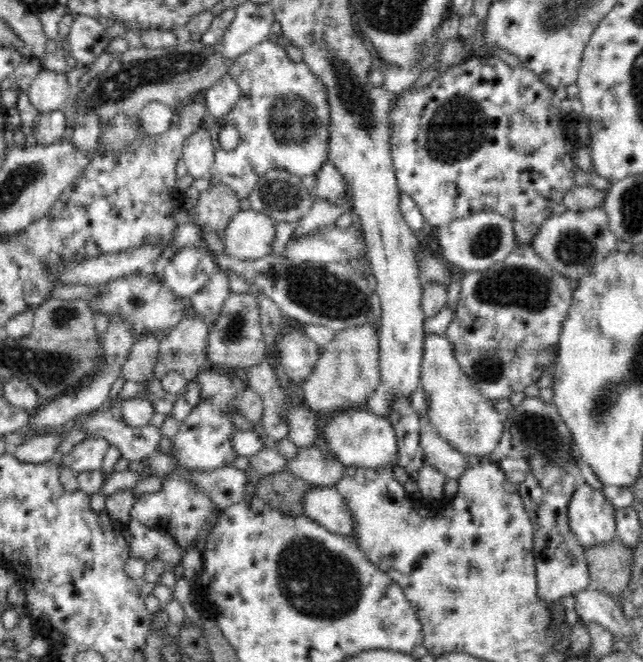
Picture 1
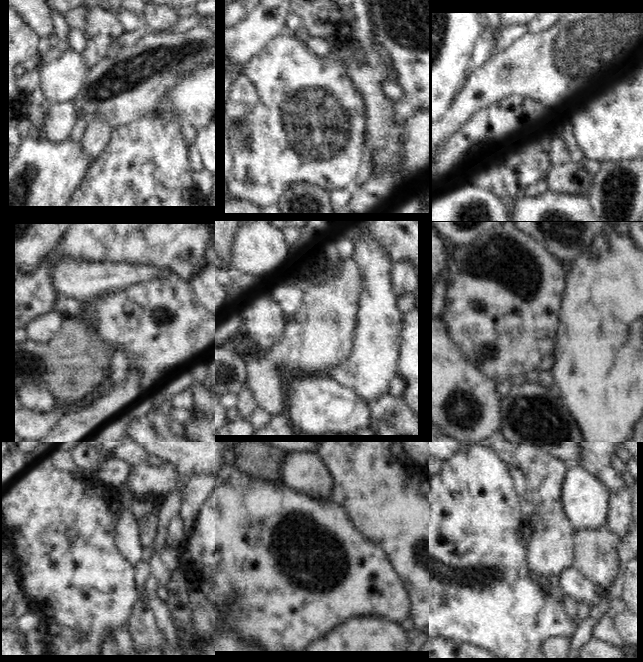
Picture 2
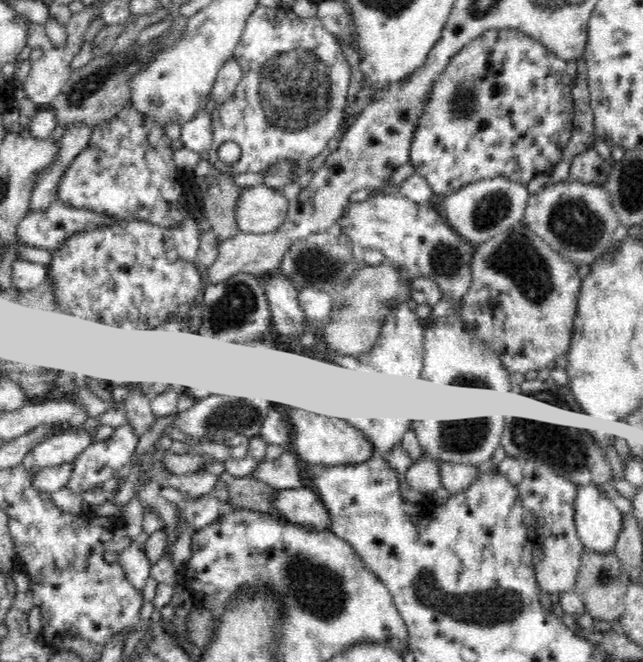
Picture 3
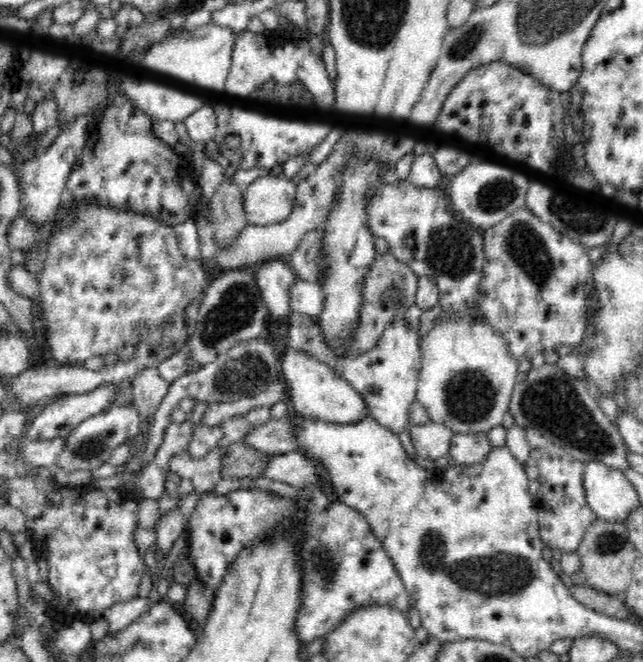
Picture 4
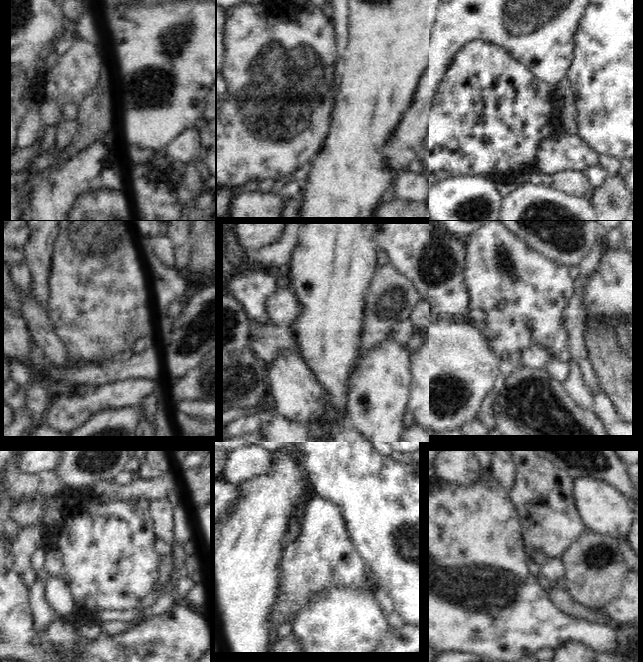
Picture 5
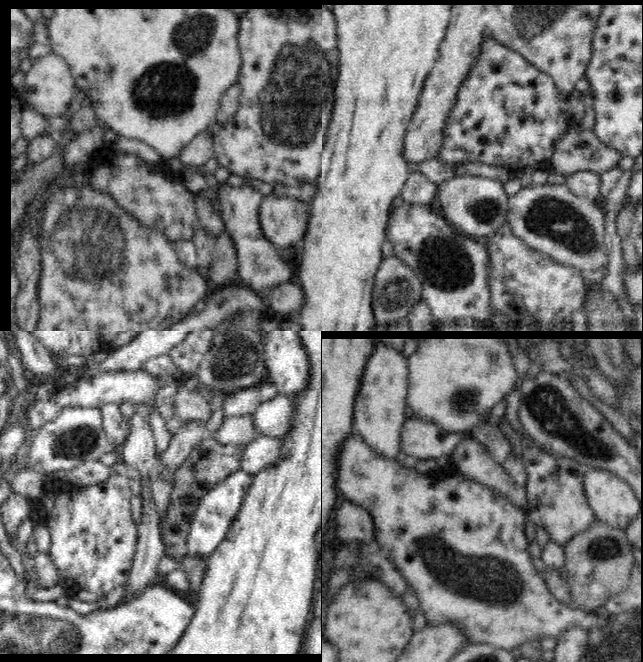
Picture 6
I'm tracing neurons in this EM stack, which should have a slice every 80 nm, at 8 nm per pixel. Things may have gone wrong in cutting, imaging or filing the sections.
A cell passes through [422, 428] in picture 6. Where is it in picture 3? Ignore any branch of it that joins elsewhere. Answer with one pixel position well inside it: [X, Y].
[424, 475]

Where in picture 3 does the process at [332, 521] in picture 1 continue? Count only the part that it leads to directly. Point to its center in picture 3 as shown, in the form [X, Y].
[303, 507]

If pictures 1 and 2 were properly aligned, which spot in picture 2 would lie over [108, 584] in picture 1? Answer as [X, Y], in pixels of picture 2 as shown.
[98, 562]

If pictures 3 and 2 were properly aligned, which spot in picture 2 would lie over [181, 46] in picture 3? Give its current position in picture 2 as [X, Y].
[191, 50]

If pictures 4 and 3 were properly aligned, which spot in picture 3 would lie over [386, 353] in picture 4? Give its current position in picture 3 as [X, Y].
[387, 344]

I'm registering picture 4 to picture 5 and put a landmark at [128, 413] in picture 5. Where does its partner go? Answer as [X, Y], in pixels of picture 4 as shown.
[107, 416]

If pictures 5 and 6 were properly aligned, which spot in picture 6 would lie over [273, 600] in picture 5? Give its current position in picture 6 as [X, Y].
[305, 596]

